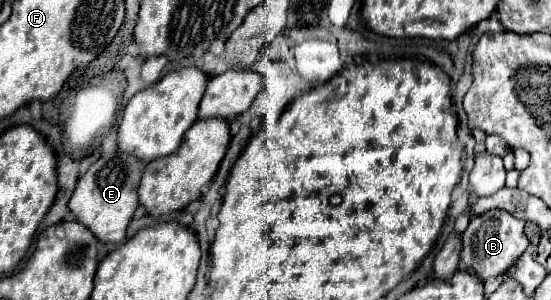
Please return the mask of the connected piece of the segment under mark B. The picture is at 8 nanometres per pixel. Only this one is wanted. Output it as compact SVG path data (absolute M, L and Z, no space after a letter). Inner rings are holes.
M484 213L470 221L468 229L462 233L462 253L460 261L468 271L474 271L482 281L488 277L498 277L508 271L516 259L526 251L530 241L524 235L524 221L512 217L510 213ZM518 221L518 229L514 229ZM522 225L522 229L520 229Z

